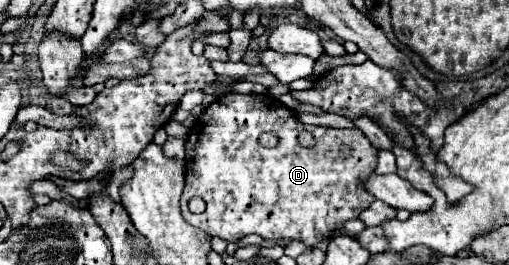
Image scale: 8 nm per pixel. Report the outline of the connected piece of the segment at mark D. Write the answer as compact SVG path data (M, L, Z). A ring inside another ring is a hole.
M230 93L218 97L196 119L186 137L186 185L180 201L182 217L186 223L206 231L210 237L220 237L228 243L236 243L246 235L260 235L286 247L290 241L304 241L308 247L322 239L328 239L332 231L342 231L342 225L350 219L358 219L362 209L374 199L366 187L366 177L376 169L378 149L362 135L360 129L332 129L304 125L294 117L294 111L284 107L272 95L240 95ZM310 131L316 145L306 149L298 143L298 135ZM262 133L278 135L276 147L262 147L258 137ZM190 197L202 197L206 211L194 215L188 211Z

